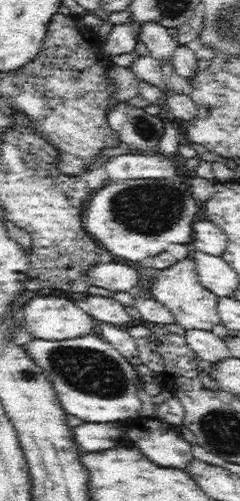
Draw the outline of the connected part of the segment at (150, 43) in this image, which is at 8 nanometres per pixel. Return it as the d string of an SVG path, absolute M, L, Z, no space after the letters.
M145 22L141 26L140 39L147 47L149 55L162 63L169 62L179 46L174 32L156 22Z

